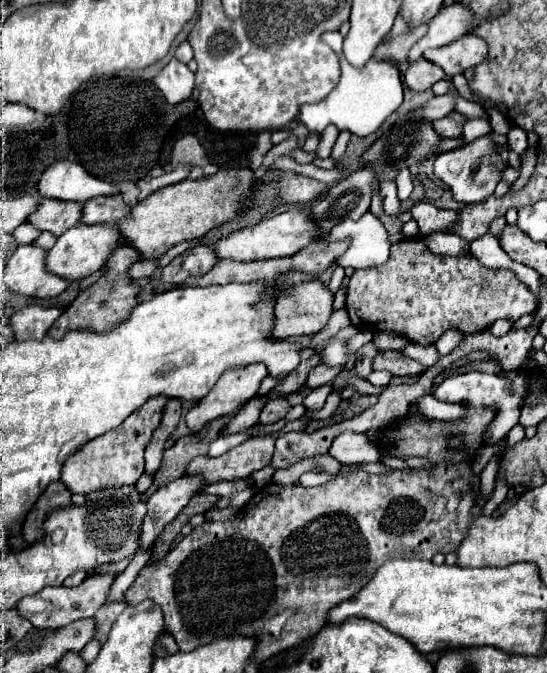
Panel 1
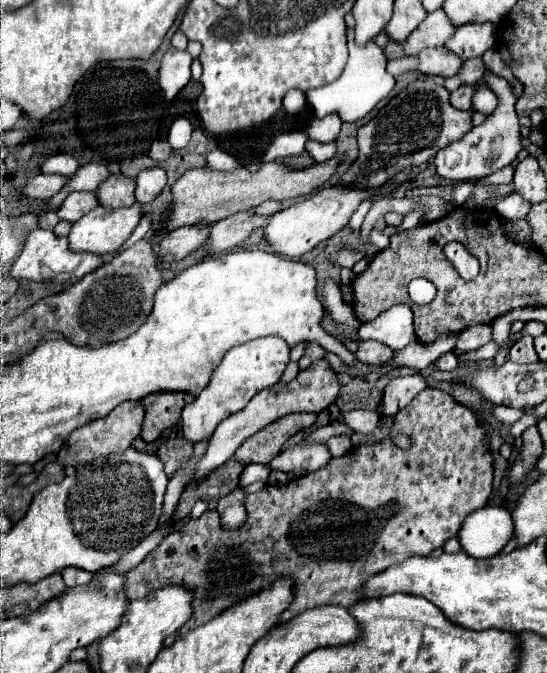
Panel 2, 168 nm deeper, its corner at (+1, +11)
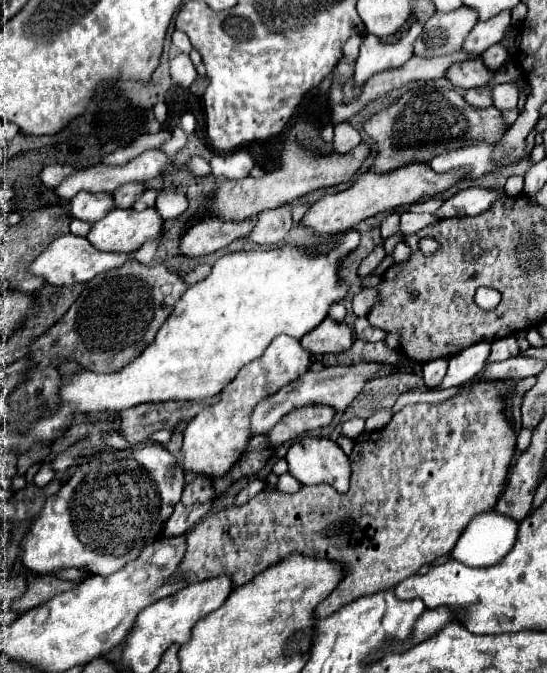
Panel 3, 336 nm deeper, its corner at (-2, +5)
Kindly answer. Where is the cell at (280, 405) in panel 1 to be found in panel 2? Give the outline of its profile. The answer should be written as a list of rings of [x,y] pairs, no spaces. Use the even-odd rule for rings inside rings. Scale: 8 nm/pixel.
[[[326,359],[322,361],[316,361],[312,363],[310,367],[306,369],[300,369],[300,373],[296,375],[296,379],[288,381],[288,383],[276,383],[268,389],[262,389],[260,393],[256,393],[252,397],[252,401],[238,413],[226,417],[214,431],[210,443],[208,443],[208,451],[204,453],[204,457],[200,459],[198,463],[198,471],[194,475],[196,477],[202,477],[204,473],[224,465],[232,455],[234,451],[248,439],[252,437],[254,433],[258,433],[262,427],[270,425],[272,421],[284,417],[284,415],[290,415],[290,413],[302,413],[302,411],[308,411],[308,413],[320,413],[324,409],[328,409],[336,399],[338,399],[338,393],[340,393],[340,381],[338,381],[338,375],[336,371],[330,367],[330,363]]]

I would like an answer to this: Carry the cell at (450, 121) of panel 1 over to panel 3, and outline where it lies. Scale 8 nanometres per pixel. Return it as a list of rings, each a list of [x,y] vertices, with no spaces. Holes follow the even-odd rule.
[[[487,87],[469,89],[469,91],[465,91],[463,99],[473,107],[489,107],[491,105],[491,89],[487,89]]]

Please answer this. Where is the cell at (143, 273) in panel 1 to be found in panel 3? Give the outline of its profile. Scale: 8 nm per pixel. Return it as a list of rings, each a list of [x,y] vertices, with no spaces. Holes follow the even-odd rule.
[[[209,217],[197,221],[187,229],[187,233],[179,241],[179,251],[185,257],[203,257],[227,247],[231,241],[243,237],[247,231],[251,231],[251,219],[237,223]]]

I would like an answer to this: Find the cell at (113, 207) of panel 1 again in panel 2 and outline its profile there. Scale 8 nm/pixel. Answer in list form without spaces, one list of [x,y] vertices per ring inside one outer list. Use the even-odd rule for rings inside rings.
[[[110,175],[104,181],[104,185],[100,185],[96,195],[98,195],[102,207],[112,207],[112,209],[130,207],[136,203],[134,189],[136,189],[134,179],[128,179],[124,175]]]

